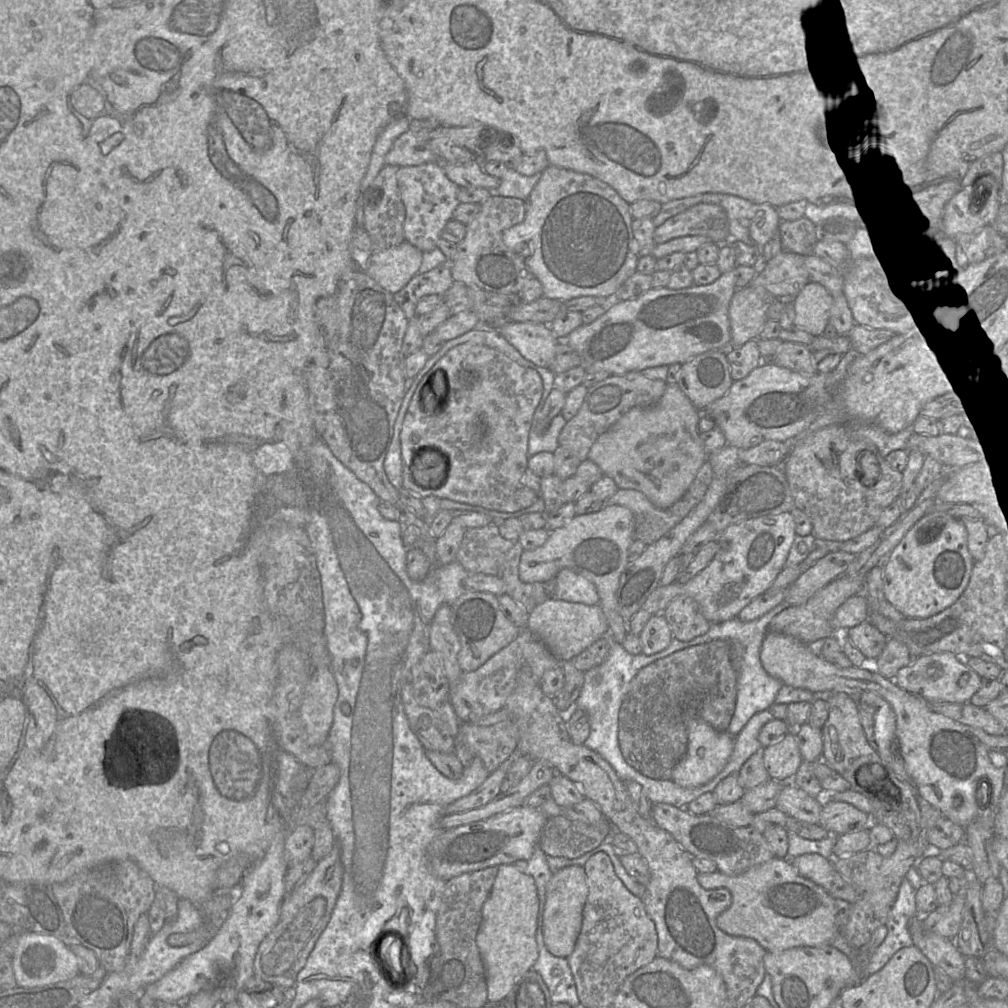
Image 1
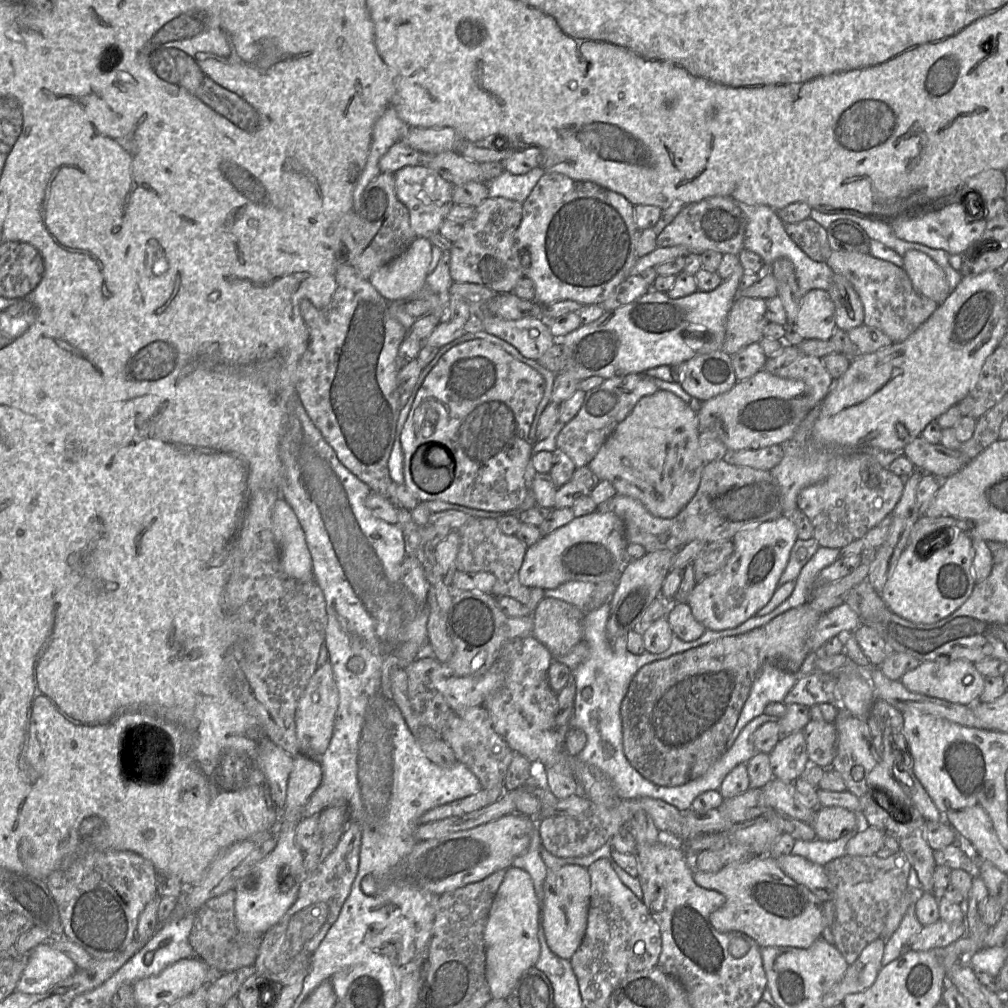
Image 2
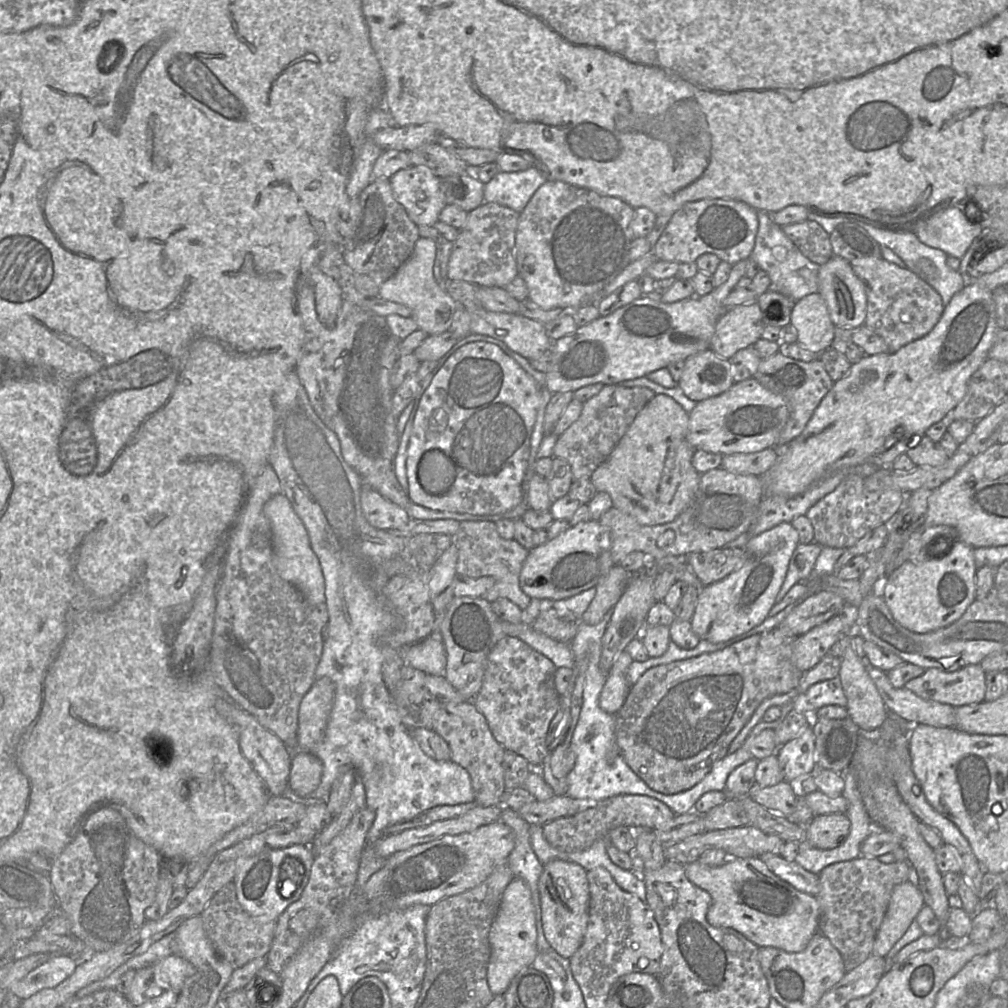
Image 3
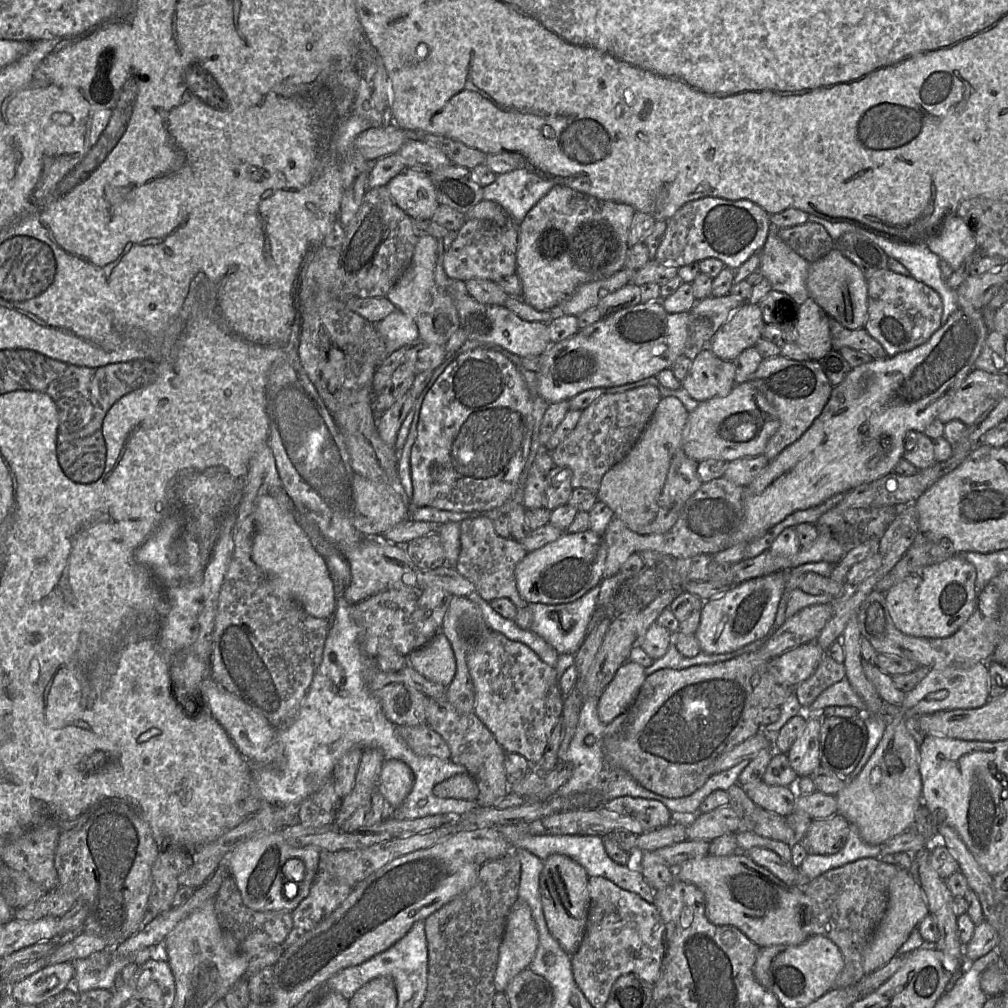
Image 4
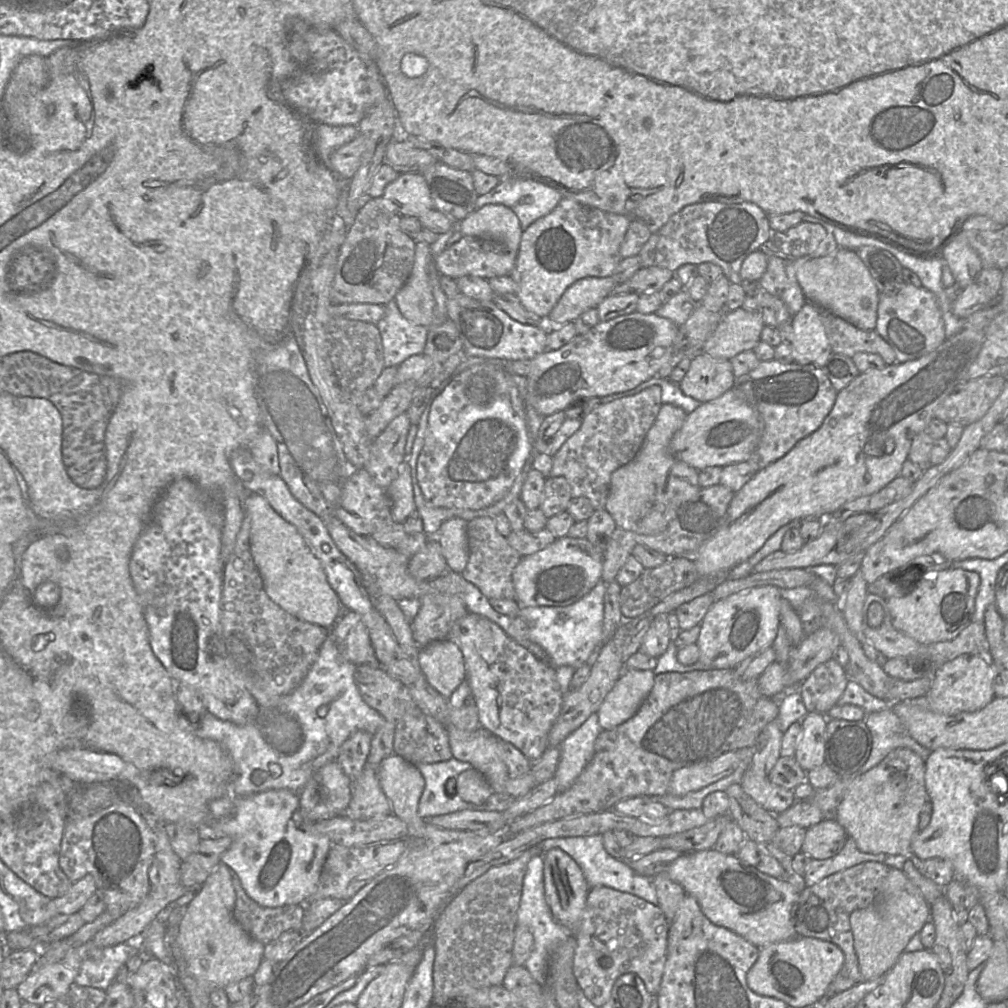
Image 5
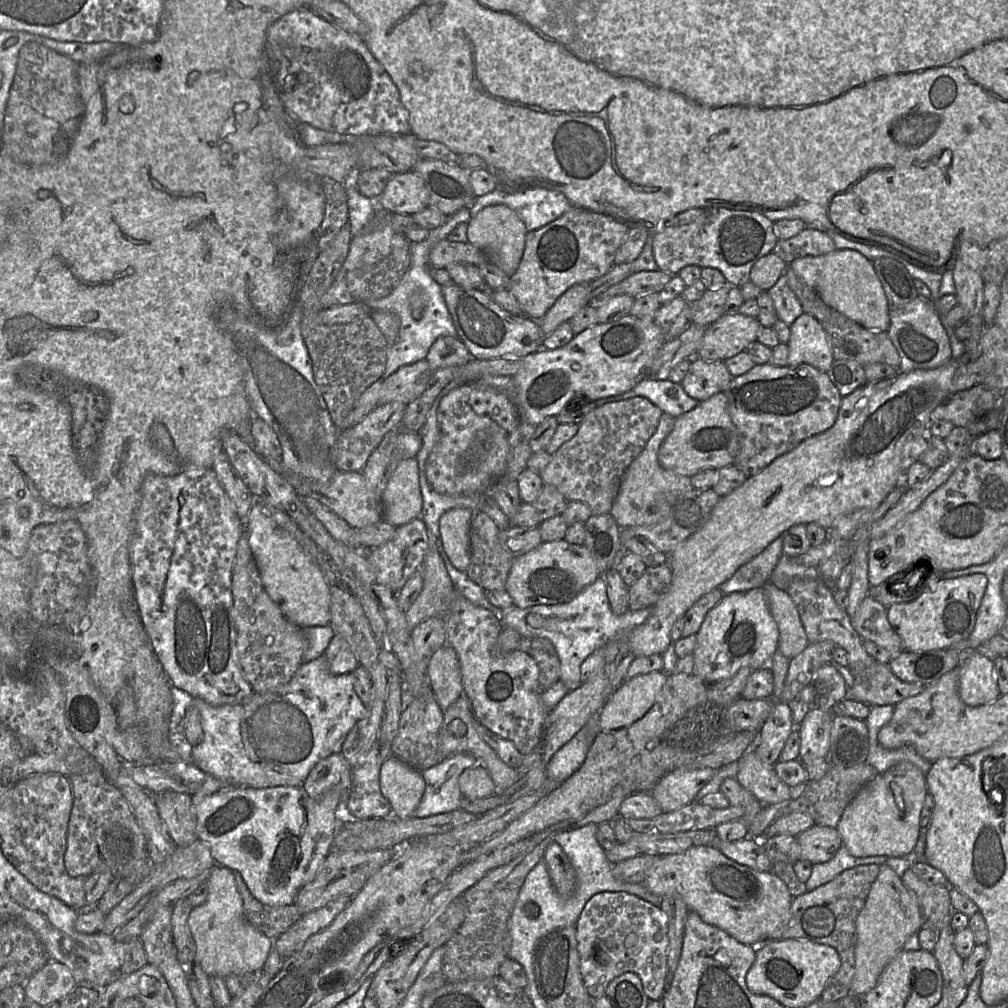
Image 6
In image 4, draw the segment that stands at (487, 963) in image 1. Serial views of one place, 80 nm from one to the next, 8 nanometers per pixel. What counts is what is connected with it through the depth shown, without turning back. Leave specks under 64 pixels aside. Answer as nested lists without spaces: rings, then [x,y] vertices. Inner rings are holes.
[[[517,899],[507,917],[494,975],[496,992],[504,992],[509,982],[528,968],[538,944],[538,931],[528,904]]]

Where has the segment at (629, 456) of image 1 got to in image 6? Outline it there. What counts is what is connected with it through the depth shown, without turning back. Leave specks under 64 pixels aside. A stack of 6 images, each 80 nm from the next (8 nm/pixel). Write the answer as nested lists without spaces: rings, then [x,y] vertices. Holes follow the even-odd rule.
[[[663,412],[656,431],[648,440],[643,451],[623,474],[618,494],[609,513],[621,529],[648,526],[660,522],[666,516],[674,499],[694,488],[691,477],[663,468],[658,460],[659,449],[664,439],[671,432],[674,423],[675,418]]]

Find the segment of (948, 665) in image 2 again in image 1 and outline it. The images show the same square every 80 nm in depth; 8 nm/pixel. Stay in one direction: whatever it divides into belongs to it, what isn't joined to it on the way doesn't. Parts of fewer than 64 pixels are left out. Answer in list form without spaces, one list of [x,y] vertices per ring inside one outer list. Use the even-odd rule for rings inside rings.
[[[948,652],[919,656],[913,664],[901,668],[890,680],[925,701],[949,703],[969,702],[982,683],[982,678],[966,665],[963,658]]]

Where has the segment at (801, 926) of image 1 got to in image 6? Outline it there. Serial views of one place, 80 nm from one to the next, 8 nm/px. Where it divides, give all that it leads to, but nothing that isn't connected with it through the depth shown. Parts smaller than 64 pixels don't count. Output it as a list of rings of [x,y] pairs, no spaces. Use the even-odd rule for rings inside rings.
[[[714,845],[698,846],[680,854],[658,857],[647,871],[643,884],[659,897],[679,894],[686,906],[705,923],[725,931],[740,943],[754,947],[772,940],[773,933],[786,919],[794,899],[787,885],[772,871],[761,872],[741,865],[726,857]]]

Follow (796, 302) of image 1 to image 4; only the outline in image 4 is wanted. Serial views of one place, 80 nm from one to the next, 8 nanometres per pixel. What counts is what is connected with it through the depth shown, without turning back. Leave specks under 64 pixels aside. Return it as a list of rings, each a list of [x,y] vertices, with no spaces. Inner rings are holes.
[[[812,299],[798,307],[795,323],[795,343],[807,354],[808,359],[820,361],[833,348],[829,327],[830,317]]]

